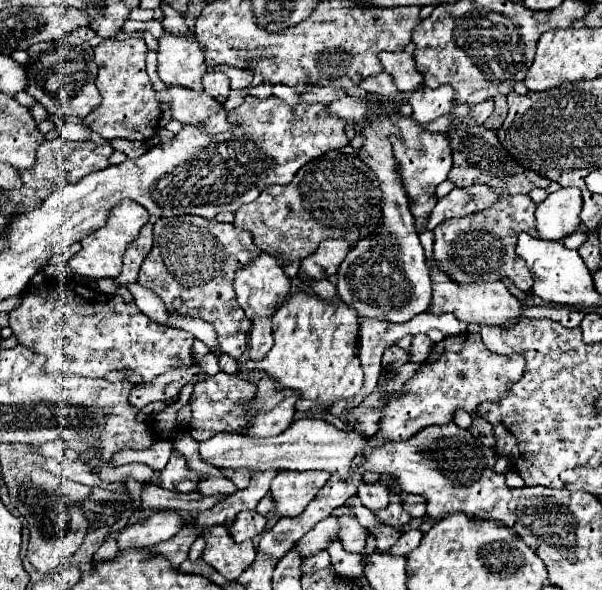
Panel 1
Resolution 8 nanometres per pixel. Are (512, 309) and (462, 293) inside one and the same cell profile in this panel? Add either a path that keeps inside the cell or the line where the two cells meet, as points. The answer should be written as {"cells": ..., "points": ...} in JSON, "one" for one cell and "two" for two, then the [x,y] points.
{"cells":"one","points":[[498,314]]}

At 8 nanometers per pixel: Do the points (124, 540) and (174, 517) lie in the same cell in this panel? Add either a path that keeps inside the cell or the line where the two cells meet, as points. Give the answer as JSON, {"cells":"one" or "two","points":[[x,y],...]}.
{"cells":"one","points":[[158,528]]}

